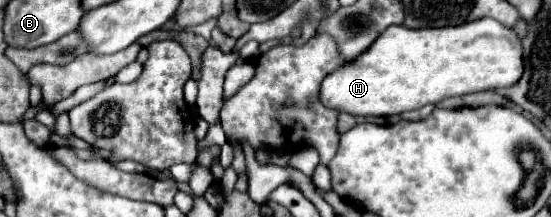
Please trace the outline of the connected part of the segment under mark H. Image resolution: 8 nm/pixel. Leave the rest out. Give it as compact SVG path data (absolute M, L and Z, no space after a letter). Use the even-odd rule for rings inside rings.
M478 19L472 23L442 29L406 29L404 25L392 25L378 35L374 45L370 45L366 53L360 53L356 59L326 75L320 85L318 99L322 101L322 105L338 109L338 113L388 117L420 109L426 103L440 103L442 99L454 95L510 87L518 81L518 77L522 77L522 69L522 45L516 33L494 19Z

